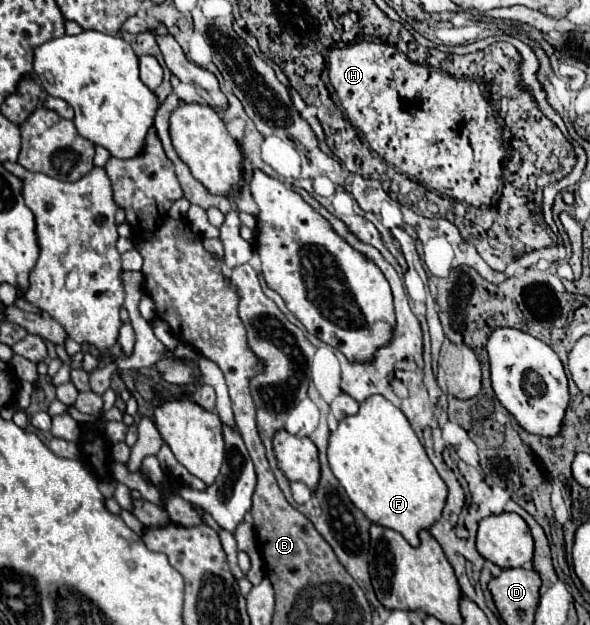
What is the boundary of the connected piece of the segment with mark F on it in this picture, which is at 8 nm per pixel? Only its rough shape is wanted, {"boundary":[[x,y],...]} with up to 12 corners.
{"boundary":[[404,413],[338,421],[328,461],[352,503],[412,547],[444,509]]}

